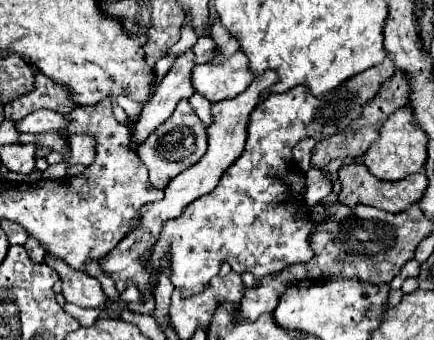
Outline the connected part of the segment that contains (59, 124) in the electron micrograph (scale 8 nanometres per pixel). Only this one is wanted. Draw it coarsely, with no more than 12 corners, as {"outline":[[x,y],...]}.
{"outline":[[36,110],[16,122],[20,134],[64,132],[68,118]]}

